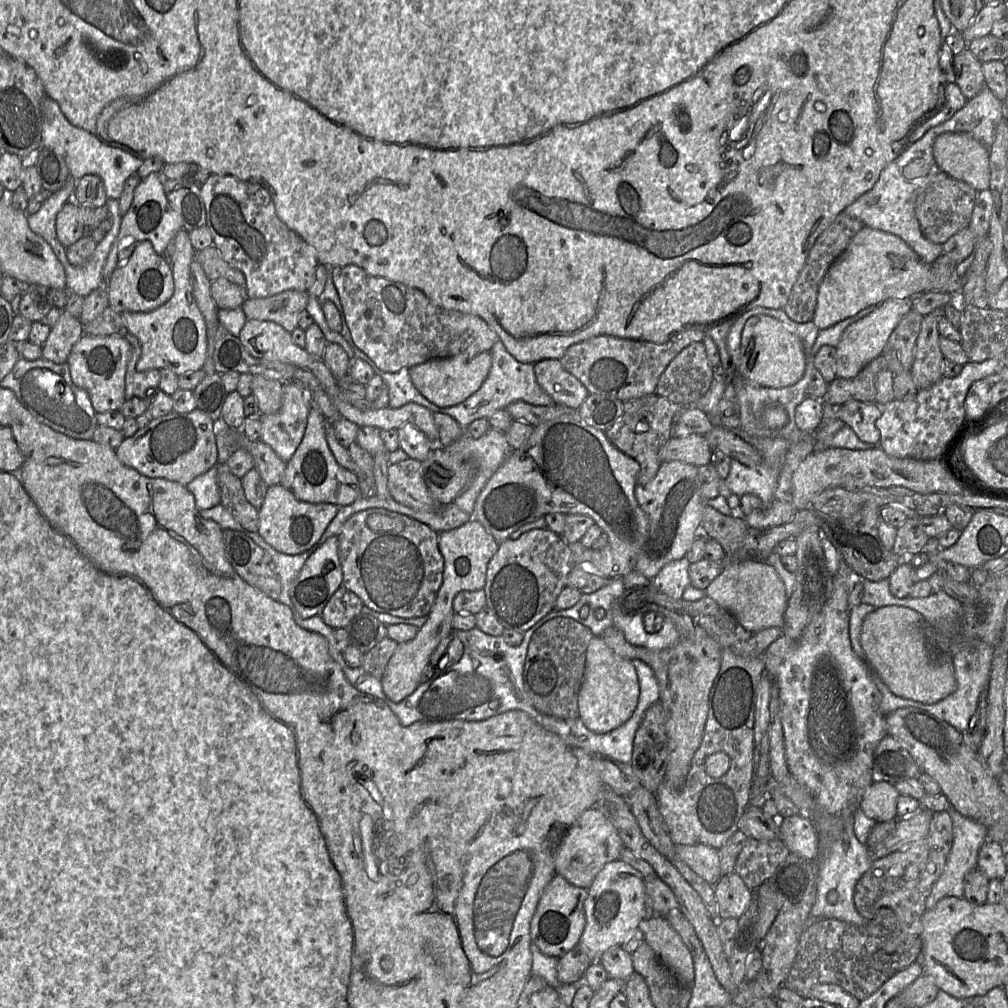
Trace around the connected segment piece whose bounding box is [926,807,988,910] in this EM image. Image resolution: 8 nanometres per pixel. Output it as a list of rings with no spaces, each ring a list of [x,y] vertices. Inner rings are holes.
[[[951,807],[948,811],[953,822],[953,845],[947,857],[944,871],[934,883],[926,900],[926,910],[930,910],[945,897],[962,898],[964,895],[964,879],[968,873],[978,867],[978,853],[981,846],[988,840],[988,828],[983,824],[963,816]]]

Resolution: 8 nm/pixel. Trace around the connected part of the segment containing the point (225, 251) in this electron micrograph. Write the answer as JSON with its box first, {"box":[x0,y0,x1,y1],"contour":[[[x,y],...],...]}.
{"box":[200,174,319,298],"contour":[[[209,174],[200,190],[213,246],[243,273],[247,298],[266,298],[287,290],[307,292],[319,265],[316,253],[278,218],[266,186],[231,175]]]}

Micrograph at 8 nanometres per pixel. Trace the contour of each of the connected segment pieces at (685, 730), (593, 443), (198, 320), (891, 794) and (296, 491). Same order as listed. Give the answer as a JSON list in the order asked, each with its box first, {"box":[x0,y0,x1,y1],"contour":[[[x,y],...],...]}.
[{"box":[600,625,722,790],"contour":[[[614,625],[604,630],[600,636],[616,655],[631,661],[640,659],[652,668],[659,686],[659,701],[666,712],[668,758],[664,783],[675,790],[681,789],[703,737],[709,692],[720,670],[722,648],[714,639],[705,637],[694,641],[679,640],[671,647],[651,650],[628,643],[623,632]]]},{"box":[472,414,649,577],"contour":[[[578,414],[577,417],[563,415],[533,427],[528,440],[519,449],[513,450],[488,480],[476,499],[472,516],[500,543],[510,539],[511,533],[524,524],[550,513],[587,515],[607,535],[608,542],[601,550],[585,547],[580,541],[568,544],[573,560],[604,577],[623,577],[634,570],[638,552],[649,532],[648,515],[635,497],[639,468],[633,458],[619,451],[609,441],[604,431],[589,426]]]},{"box":[121,229,208,376],"contour":[[[184,229],[176,233],[173,242],[175,253],[171,270],[174,292],[170,299],[149,312],[121,313],[125,332],[134,335],[141,346],[141,354],[136,364],[137,372],[169,369],[179,376],[202,369],[208,356],[206,324],[194,299],[190,280],[190,265],[195,258],[196,250]]]},{"box":[859,782,900,822],"contour":[[[873,782],[866,790],[859,809],[870,819],[887,822],[897,818],[897,800],[900,793],[888,782]]]},{"box":[280,406,360,507],"contour":[[[312,406],[309,411],[303,439],[287,462],[280,485],[291,491],[298,500],[308,503],[330,503],[344,507],[360,497],[356,474],[340,466],[329,449],[325,436],[325,417],[316,407]]]}]

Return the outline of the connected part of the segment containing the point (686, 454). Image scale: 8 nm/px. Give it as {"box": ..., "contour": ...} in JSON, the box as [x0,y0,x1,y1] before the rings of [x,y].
{"box":[660,435,712,467],"contour":[[[703,435],[671,437],[660,452],[660,461],[678,460],[699,467],[711,463],[712,451]]]}

